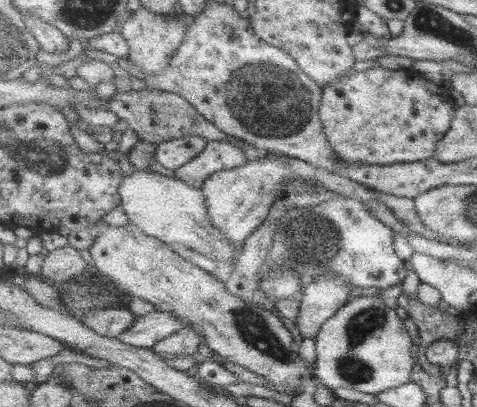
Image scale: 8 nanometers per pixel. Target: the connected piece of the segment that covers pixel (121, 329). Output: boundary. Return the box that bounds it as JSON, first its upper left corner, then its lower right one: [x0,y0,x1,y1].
[83,308,138,337]

